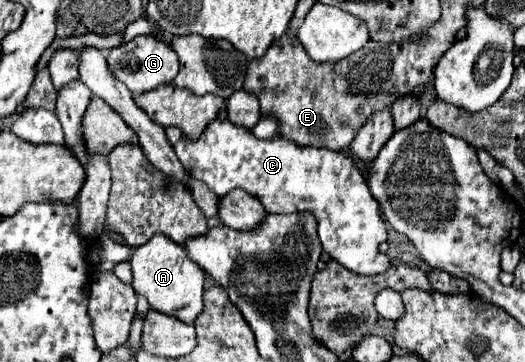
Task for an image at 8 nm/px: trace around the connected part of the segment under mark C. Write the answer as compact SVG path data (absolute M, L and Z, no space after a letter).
M221 118L211 120L199 140L190 140L179 128L165 132L183 168L203 180L219 198L241 188L255 196L269 214L311 214L317 220L323 250L355 274L377 276L393 266L387 254L379 254L379 244L387 240L379 204L371 196L361 168L345 152L299 146L287 138L259 140L251 130Z

